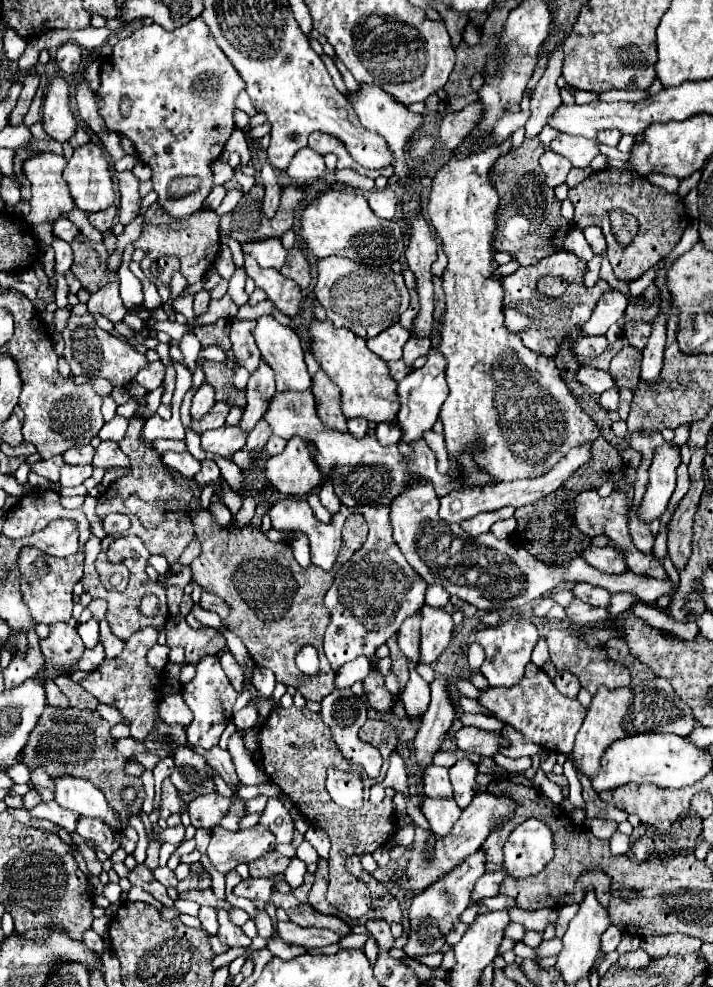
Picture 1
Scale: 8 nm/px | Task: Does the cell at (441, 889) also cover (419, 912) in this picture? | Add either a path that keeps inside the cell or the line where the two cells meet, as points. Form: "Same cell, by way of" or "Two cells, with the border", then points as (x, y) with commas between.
Same cell, by way of (432, 902)

